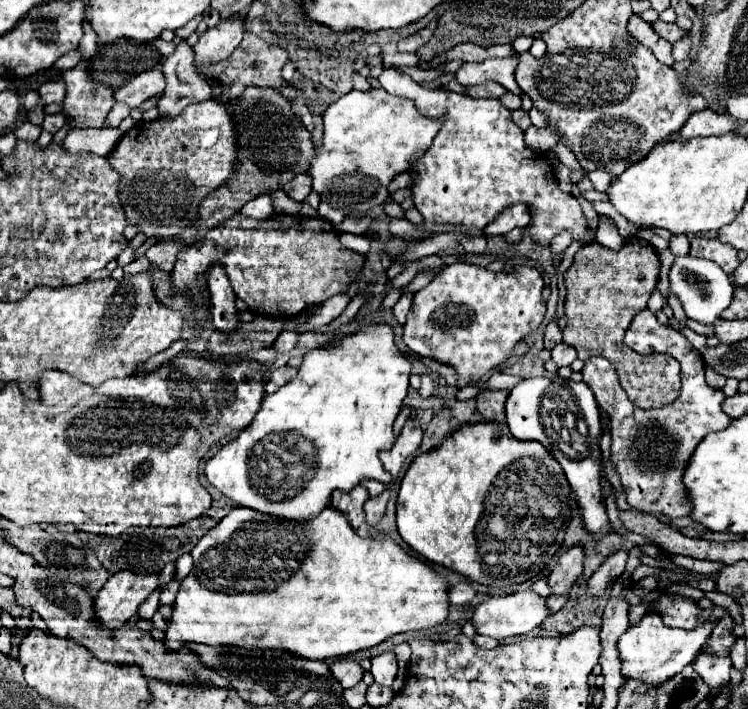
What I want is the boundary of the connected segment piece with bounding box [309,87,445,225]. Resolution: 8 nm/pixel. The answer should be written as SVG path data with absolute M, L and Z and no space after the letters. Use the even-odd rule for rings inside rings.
M373 87L369 91L349 91L347 95L339 97L335 103L327 107L323 113L325 133L323 145L315 149L315 157L311 161L309 175L313 177L313 191L321 195L319 215L333 225L341 223L347 213L365 213L377 205L383 205L389 199L387 187L395 175L409 171L409 167L421 157L423 151L431 145L439 127L443 125L443 117L423 117L411 99L395 97L381 87Z

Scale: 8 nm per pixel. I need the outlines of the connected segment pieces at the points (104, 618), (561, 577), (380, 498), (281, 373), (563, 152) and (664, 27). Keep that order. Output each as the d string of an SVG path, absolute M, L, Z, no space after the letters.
M119 571L107 579L95 597L97 621L107 629L119 629L133 619L141 603L157 589L159 573Z
M573 545L569 547L557 561L555 569L549 575L549 585L555 595L563 595L571 589L571 585L577 581L577 577L583 571L583 547Z
M383 491L381 495L371 497L371 499L365 503L365 515L367 515L367 523L369 523L369 525L377 525L377 523L379 523L379 519L381 519L383 513L385 513L387 501L389 501L389 491Z
M288 365L275 369L275 371L271 373L267 385L265 385L265 393L267 393L267 395L275 393L279 387L282 387L295 377L297 371L297 368L289 367Z
M561 142L557 143L557 145L550 150L554 152L559 158L559 161L566 165L572 172L582 169L571 149L565 147Z
M655 21L653 23L653 27L655 27L655 31L663 37L663 39L667 39L667 41L671 41L671 43L675 43L675 41L679 41L681 37L685 37L685 35L689 35L689 31L685 31L685 29L681 29L677 23L665 23L665 21Z

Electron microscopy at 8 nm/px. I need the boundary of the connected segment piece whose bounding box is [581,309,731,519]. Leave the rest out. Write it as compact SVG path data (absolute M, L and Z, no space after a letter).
M645 309L637 313L625 333L627 347L637 353L669 353L681 363L681 391L679 397L659 409L639 409L633 405L619 383L615 367L603 357L591 357L583 367L583 381L595 393L599 407L611 417L611 465L619 475L625 491L625 499L631 507L647 513L665 513L671 519L689 517L693 505L689 501L687 487L683 485L683 473L695 447L711 431L721 431L731 425L731 417L721 409L725 401L723 391L705 383L705 365L701 353L673 327L663 327L657 317Z

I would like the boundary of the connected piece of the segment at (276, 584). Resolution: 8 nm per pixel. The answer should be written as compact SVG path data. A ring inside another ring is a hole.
M235 507L227 517L223 517L215 527L211 527L199 543L191 551L193 555L193 569L191 573L181 581L175 605L173 605L173 617L169 621L167 633L165 633L165 647L167 649L181 649L185 643L203 643L203 645L239 645L245 649L285 649L305 659L329 659L329 657L345 657L355 651L379 645L381 641L389 639L395 633L405 631L419 631L419 629L431 629L441 625L449 615L449 581L435 569L431 569L421 559L411 557L399 543L395 543L387 533L377 533L369 539L363 539L357 535L357 531L351 527L347 517L343 517L335 507L325 507L313 521L287 521L287 519L273 519L269 515L249 515L245 513L245 507Z

